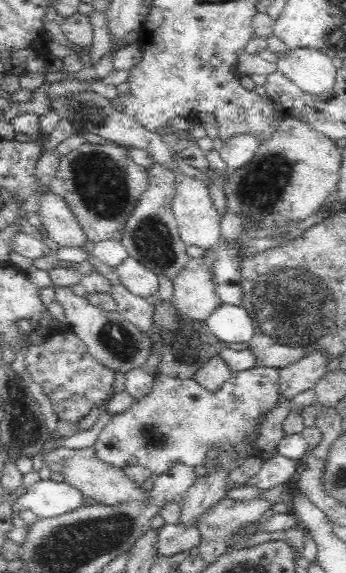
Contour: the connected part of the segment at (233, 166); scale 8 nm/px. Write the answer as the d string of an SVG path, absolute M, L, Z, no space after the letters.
M248 133L233 135L229 141L225 141L219 151L223 161L227 163L224 173L233 173L249 163L260 145L261 143Z

